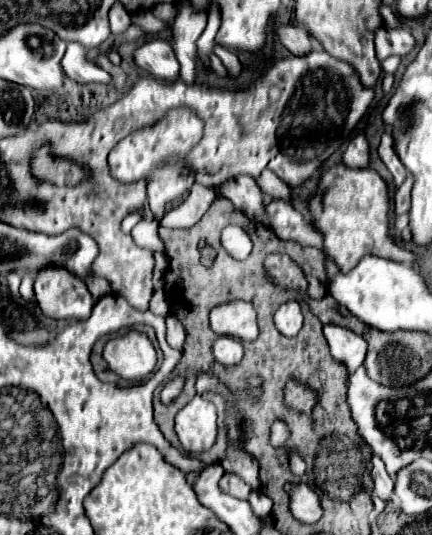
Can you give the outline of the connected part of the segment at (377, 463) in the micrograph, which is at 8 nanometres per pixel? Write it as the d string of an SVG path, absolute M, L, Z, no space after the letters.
M372 455L370 463L372 463L370 477L372 477L372 483L374 483L374 493L376 493L380 499L386 501L386 499L390 499L390 495L392 495L392 487L394 487L394 483L392 483L390 475L386 473L384 463L382 463L380 459L376 459L376 455Z

